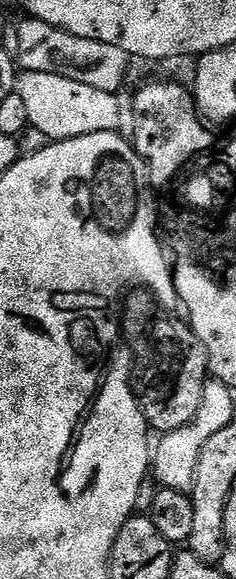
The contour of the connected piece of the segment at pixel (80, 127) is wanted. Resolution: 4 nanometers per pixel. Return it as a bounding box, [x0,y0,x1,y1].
[16,71,122,141]

